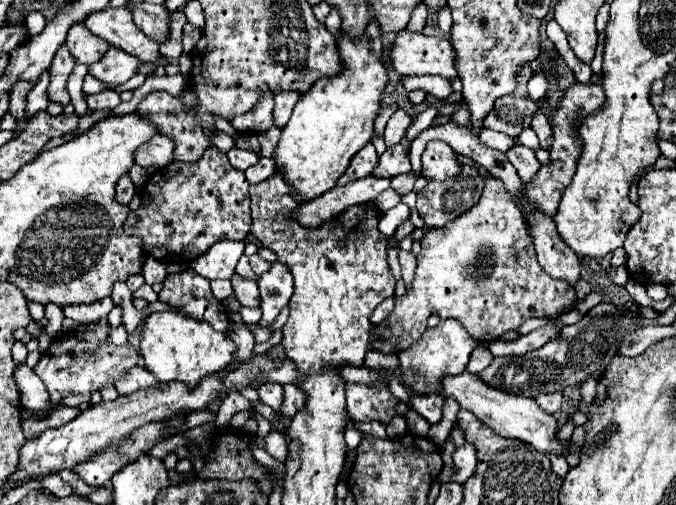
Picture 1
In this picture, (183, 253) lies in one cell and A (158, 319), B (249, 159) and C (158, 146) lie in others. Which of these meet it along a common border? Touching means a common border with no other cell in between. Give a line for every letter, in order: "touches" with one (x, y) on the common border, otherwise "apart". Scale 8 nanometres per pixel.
A: apart
B: touches (232, 165)
C: touches (164, 166)

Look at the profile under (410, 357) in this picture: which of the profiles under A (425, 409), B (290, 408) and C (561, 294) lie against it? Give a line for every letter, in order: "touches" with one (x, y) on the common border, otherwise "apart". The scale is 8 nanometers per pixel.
A: touches (425, 393)
B: apart
C: touches (464, 327)

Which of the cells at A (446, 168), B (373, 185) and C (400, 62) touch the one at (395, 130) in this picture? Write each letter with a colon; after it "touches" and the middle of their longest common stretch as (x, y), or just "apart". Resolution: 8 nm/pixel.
A: apart
B: apart
C: apart

